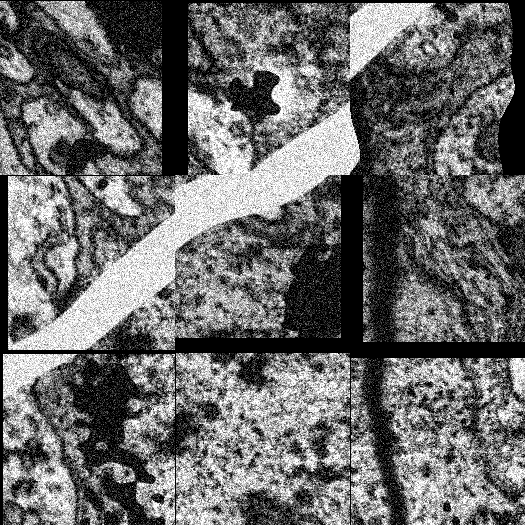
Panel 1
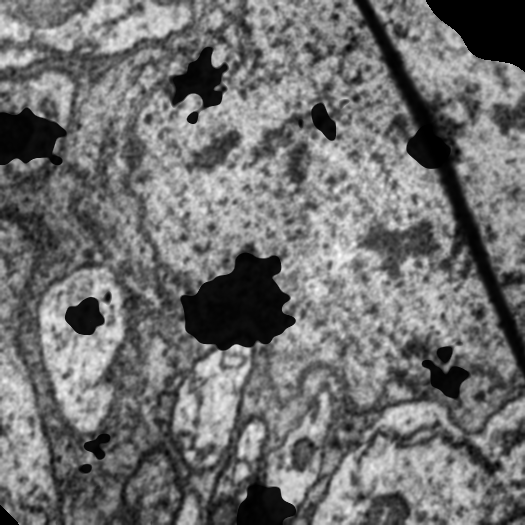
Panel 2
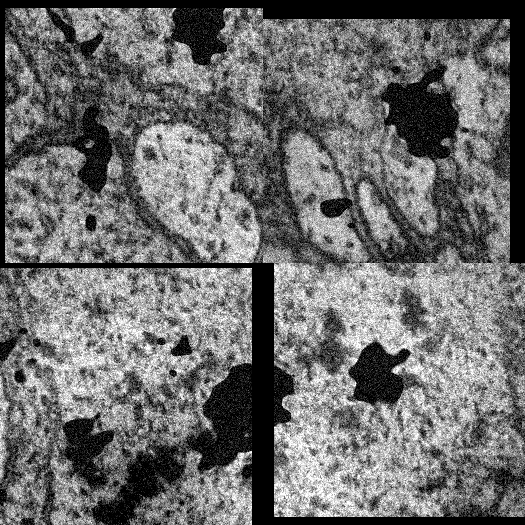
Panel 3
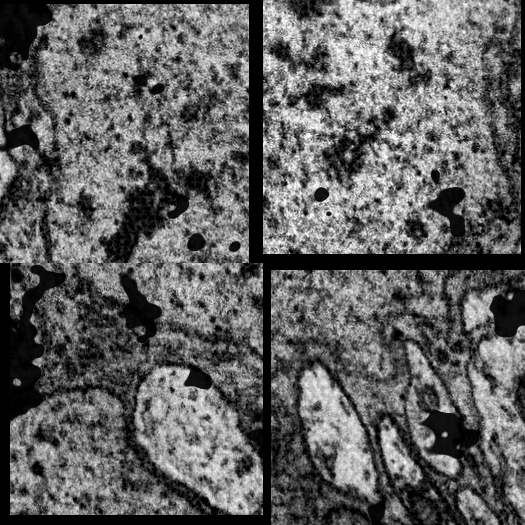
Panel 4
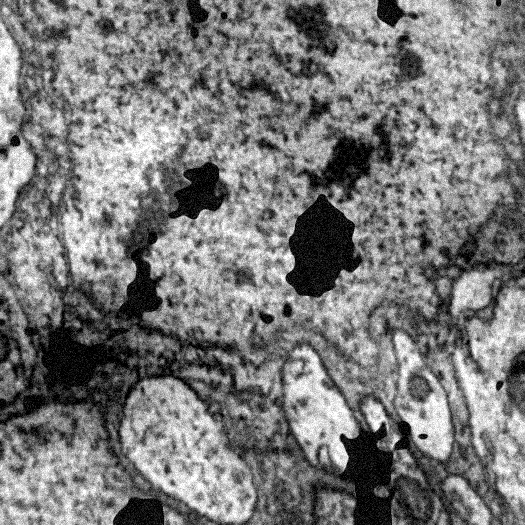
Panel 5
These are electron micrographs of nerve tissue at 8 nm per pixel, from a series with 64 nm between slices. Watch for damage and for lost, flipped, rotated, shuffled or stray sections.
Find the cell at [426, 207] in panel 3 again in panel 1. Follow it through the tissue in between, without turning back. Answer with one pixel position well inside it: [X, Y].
[57, 136]

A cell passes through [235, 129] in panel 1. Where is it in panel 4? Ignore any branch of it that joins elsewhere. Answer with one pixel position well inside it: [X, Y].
[332, 428]

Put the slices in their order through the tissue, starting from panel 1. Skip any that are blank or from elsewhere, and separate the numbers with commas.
1, 2, 5, 4, 3

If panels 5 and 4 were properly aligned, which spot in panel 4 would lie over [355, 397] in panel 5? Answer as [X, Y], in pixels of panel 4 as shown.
[363, 404]

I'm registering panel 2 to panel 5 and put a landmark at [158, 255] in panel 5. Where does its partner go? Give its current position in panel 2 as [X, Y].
[198, 183]

